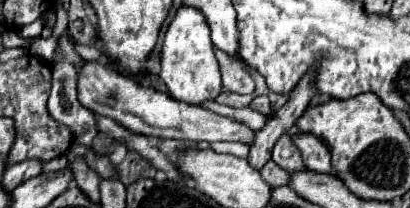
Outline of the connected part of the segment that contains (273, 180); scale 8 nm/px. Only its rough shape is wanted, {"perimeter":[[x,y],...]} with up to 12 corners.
{"perimeter":[[273,159],[259,173],[271,187],[289,183],[285,173]]}

